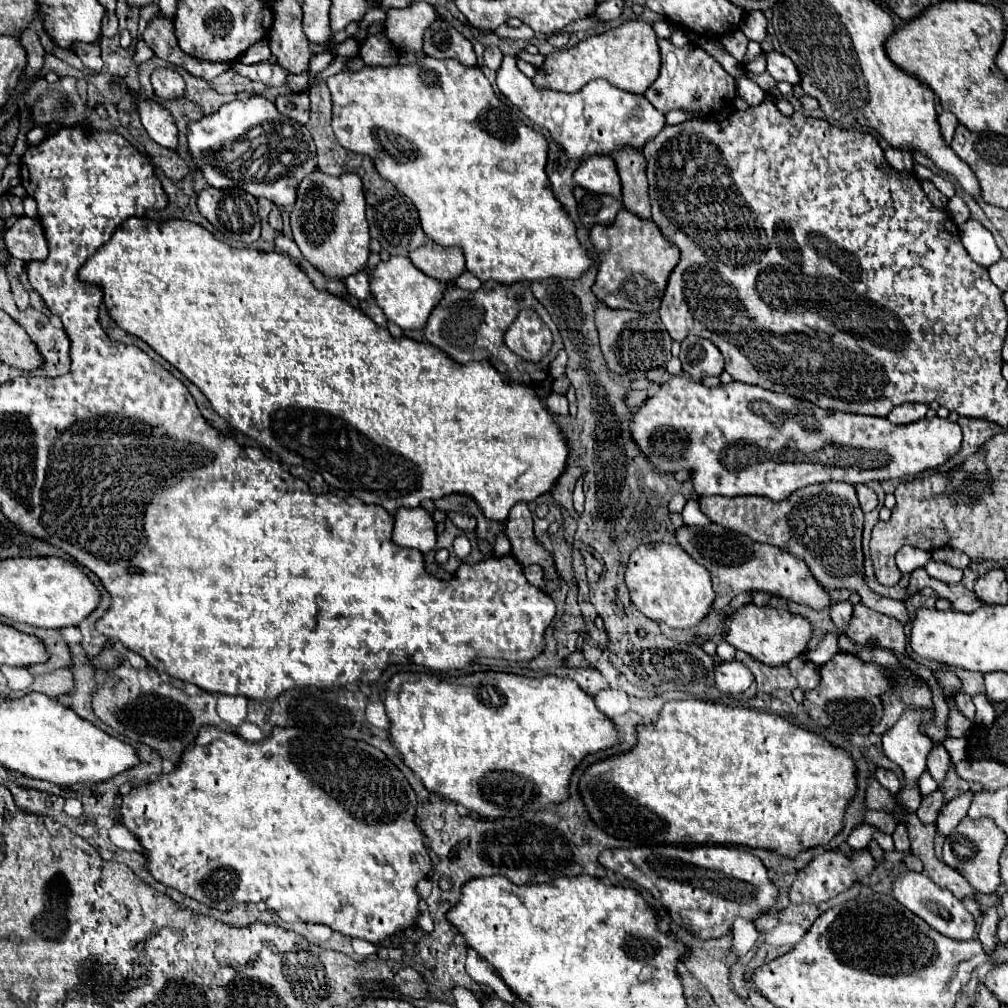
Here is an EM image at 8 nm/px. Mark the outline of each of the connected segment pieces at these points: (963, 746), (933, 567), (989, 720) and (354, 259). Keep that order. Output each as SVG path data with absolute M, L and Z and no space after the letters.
M947 738L943 742L953 765L967 758L968 742L965 738Z
M929 560L929 564L927 564L925 568L927 568L927 572L929 572L933 578L937 578L937 580L941 580L941 582L961 582L961 576L963 576L963 572L961 572L959 568L953 568L953 566L949 566L947 562Z
M977 694L973 696L973 704L975 704L975 724L991 726L995 720L995 708L989 702L989 698L985 694Z
M321 170L307 174L297 186L297 200L291 210L293 240L303 256L329 278L347 278L365 270L369 256L369 226L365 218L363 182L357 174L329 176Z

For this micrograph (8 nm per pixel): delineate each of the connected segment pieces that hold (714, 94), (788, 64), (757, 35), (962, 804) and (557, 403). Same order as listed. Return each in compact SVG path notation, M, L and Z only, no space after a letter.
M659 40L661 48L661 72L659 78L647 88L645 96L657 110L687 110L693 114L715 114L733 102L737 96L735 78L723 70L723 66L709 56L701 46L687 44L683 48L673 46L671 40Z
M769 52L767 54L767 72L775 78L775 80L785 80L789 84L799 86L801 84L801 76L797 66L793 64L793 60L781 52Z
M751 10L751 12L745 16L745 20L743 20L743 24L741 24L739 28L741 28L741 32L743 32L749 40L763 42L765 36L767 36L767 18L765 18L765 14L759 12L759 10Z
M967 792L967 794L961 794L961 796L949 800L945 810L937 818L937 830L943 834L949 834L967 816L967 810L971 806L971 798L973 796Z
M551 392L547 398L545 398L545 404L547 408L557 414L557 416L567 416L567 396L565 394L557 394L557 392Z

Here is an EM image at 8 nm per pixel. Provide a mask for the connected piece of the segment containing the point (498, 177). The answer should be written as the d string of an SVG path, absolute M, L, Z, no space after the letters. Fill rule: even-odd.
M427 56L409 66L401 66L401 64L395 64L389 68L365 66L361 72L339 72L339 74L327 78L327 88L331 90L331 98L333 98L333 132L335 132L337 140L341 142L341 146L351 152L369 154L375 160L379 174L383 174L383 178L389 178L397 186L397 190L401 190L417 206L425 234L441 246L461 246L465 252L467 270L473 272L481 282L495 280L499 284L509 286L515 282L535 282L535 280L545 280L545 278L577 280L583 274L587 274L587 270L595 264L595 260L589 256L587 248L577 238L575 222L571 220L569 212L563 208L563 204L555 198L555 194L551 190L549 178L545 174L547 152L549 152L547 138L543 134L535 132L533 128L529 128L517 116L519 114L517 108L509 108L503 102L499 102L499 98L493 92L493 86L489 84L489 80L483 76L483 72L479 68L467 68L467 66L461 66L461 62L435 60L435 58Z

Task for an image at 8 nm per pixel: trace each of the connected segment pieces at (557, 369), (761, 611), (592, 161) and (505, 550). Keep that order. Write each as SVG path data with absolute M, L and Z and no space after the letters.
M565 349L560 350L555 360L551 362L551 376L553 378L559 378L559 376L565 374L567 360L568 357Z
M745 604L735 614L729 616L725 636L727 636L729 644L733 644L737 650L743 650L745 654L753 656L755 660L759 660L767 666L783 666L807 650L807 644L813 636L813 626L809 620L805 620L803 616L793 614L789 610Z
M611 156L585 158L577 166L573 178L581 188L593 194L597 192L597 194L611 194L617 198L621 196L621 182L619 182L619 174Z
M497 534L495 536L495 546L493 546L493 552L496 557L507 556L511 552L511 543L507 540L505 534Z

